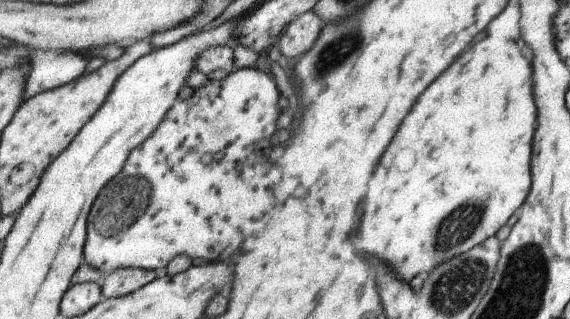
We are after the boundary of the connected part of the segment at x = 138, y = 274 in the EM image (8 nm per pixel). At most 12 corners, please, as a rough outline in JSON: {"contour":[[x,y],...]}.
{"contour":[[139,267],[113,271],[102,285],[105,299],[121,298],[157,279]]}

